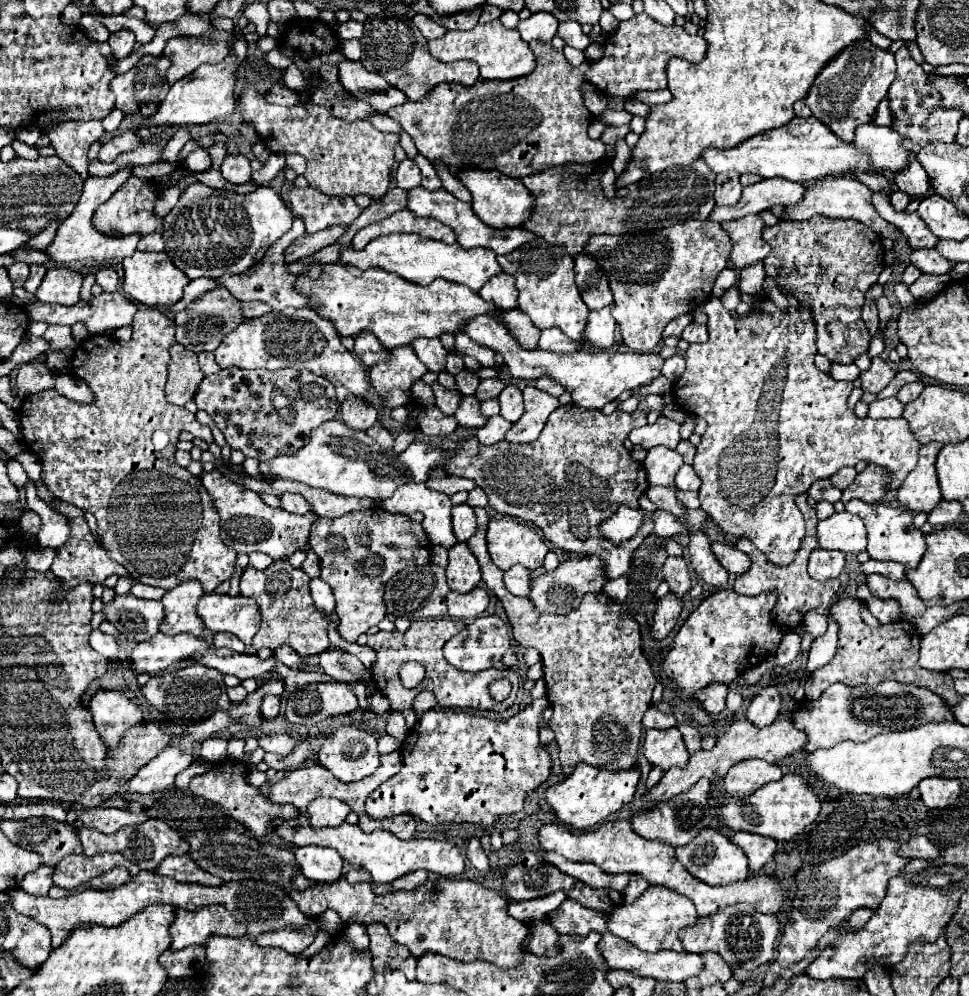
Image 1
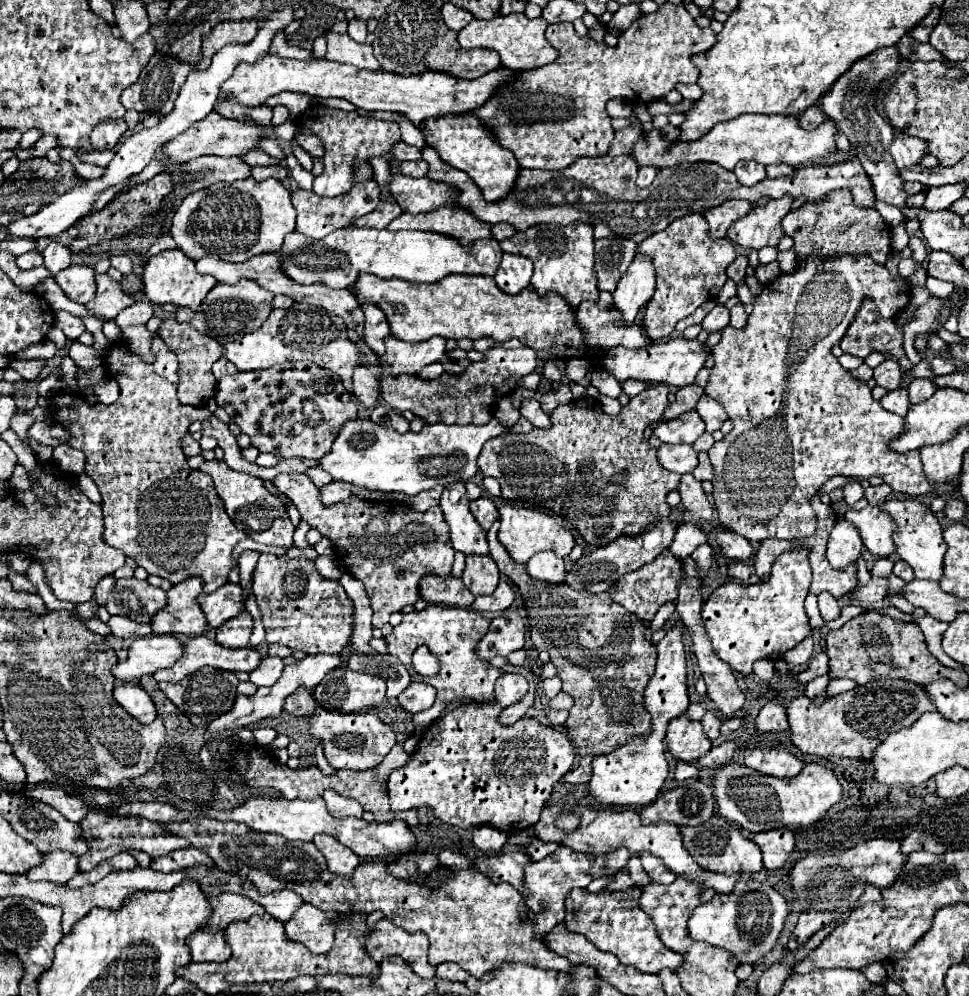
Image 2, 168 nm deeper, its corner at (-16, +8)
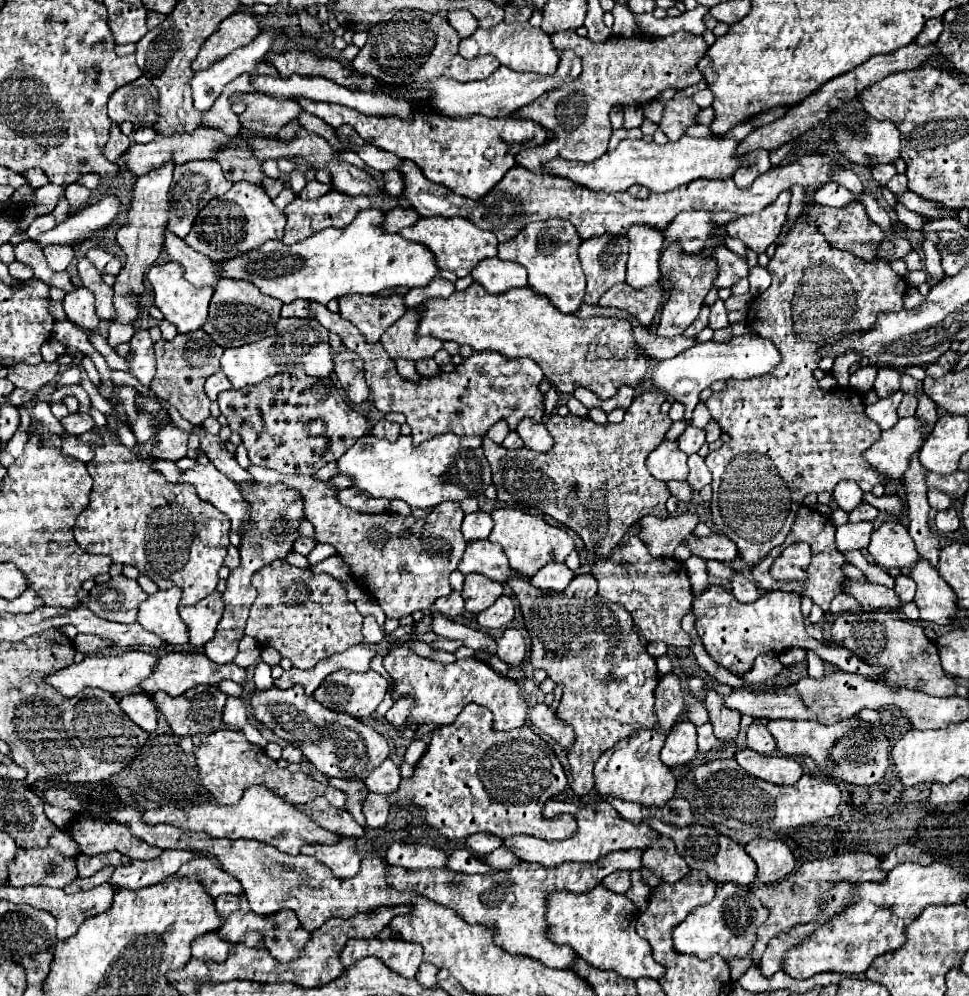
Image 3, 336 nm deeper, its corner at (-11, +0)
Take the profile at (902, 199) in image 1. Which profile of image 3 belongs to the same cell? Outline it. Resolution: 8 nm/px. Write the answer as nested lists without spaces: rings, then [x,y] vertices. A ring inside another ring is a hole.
[[[895,175],[889,183],[887,183],[887,189],[893,193],[893,195],[903,195],[909,191],[909,185],[907,185],[907,177],[905,175]]]

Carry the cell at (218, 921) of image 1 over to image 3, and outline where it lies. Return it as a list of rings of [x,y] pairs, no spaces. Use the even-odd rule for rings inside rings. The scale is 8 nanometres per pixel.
[[[231,894],[220,895],[215,899],[216,910],[223,916],[223,925],[219,927],[219,935],[229,941],[229,943],[245,943],[247,947],[253,947],[253,945],[265,945],[265,949],[271,951],[271,955],[281,961],[281,963],[289,963],[297,957],[303,955],[305,951],[305,945],[309,943],[311,939],[311,933],[307,929],[301,927],[301,921],[297,917],[297,913],[291,913],[291,909],[283,909],[271,917],[263,917],[263,915],[257,915],[249,909],[246,895],[234,896]]]

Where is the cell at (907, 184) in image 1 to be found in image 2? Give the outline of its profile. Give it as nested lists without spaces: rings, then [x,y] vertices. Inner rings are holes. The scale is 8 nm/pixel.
[[[900,133],[900,135],[894,135],[890,153],[898,169],[910,167],[910,165],[916,165],[922,155],[926,155],[926,143],[918,137],[908,137],[906,133]]]

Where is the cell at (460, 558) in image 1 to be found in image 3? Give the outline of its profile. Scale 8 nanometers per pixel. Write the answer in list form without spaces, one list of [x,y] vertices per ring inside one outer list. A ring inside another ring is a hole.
[[[469,573],[465,575],[465,585],[463,585],[463,599],[465,599],[465,609],[469,613],[479,613],[487,609],[489,605],[495,603],[495,599],[503,593],[503,585],[497,581],[491,581],[479,573]]]

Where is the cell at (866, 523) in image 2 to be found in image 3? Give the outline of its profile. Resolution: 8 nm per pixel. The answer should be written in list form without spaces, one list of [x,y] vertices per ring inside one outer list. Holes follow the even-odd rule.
[[[883,523],[871,533],[871,543],[867,547],[869,555],[881,569],[891,567],[911,567],[919,559],[911,535],[901,523]]]

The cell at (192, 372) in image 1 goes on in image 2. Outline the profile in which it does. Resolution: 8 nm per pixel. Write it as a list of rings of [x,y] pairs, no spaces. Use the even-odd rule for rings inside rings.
[[[166,317],[162,321],[158,335],[168,345],[168,349],[174,347],[174,353],[178,357],[178,377],[180,377],[178,399],[180,403],[194,405],[194,407],[206,407],[206,403],[216,393],[216,379],[212,375],[212,365],[224,355],[224,347],[216,339],[196,331],[190,323],[178,323],[174,317]]]

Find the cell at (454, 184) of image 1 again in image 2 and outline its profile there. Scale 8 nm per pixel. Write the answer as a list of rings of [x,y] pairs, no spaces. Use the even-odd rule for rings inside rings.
[[[268,53],[268,57],[262,57],[254,65],[240,63],[234,69],[234,75],[228,79],[228,83],[222,85],[220,101],[224,97],[230,97],[236,103],[256,107],[262,105],[272,95],[278,95],[282,91],[292,91],[312,97],[340,97],[354,103],[358,109],[366,109],[366,111],[402,113],[414,125],[420,125],[424,119],[434,115],[448,115],[448,113],[462,115],[472,109],[478,109],[480,105],[484,105],[484,101],[488,101],[492,93],[496,93],[496,89],[500,89],[500,85],[508,85],[514,79],[516,73],[504,69],[502,65],[476,81],[460,81],[456,77],[448,77],[448,73],[436,73],[436,71],[400,77],[396,73],[380,71],[380,69],[378,71],[356,69],[352,65],[342,65],[328,59],[296,61]]]

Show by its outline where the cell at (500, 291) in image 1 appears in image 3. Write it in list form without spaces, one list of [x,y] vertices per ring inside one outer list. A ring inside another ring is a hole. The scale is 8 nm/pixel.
[[[497,257],[481,261],[473,269],[473,277],[477,283],[481,283],[487,289],[487,293],[493,295],[527,285],[527,269],[523,265],[501,261]]]

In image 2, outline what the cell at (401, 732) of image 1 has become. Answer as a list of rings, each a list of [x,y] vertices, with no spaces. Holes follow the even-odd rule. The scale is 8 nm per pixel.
[[[410,683],[404,693],[400,693],[398,703],[408,713],[418,713],[424,709],[430,709],[436,699],[436,689],[426,683]]]

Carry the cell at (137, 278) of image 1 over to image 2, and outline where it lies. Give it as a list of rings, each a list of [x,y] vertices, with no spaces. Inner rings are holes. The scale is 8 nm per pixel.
[[[180,249],[160,251],[158,255],[150,257],[144,267],[142,281],[144,281],[144,293],[152,303],[158,305],[172,303],[176,307],[188,307],[190,311],[198,311],[208,291],[218,283],[212,275],[198,275],[194,261],[188,255],[184,255]]]

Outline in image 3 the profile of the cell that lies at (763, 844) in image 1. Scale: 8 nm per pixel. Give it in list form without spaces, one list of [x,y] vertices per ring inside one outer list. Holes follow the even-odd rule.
[[[755,837],[753,841],[749,841],[745,845],[745,851],[757,863],[757,877],[763,883],[781,881],[795,867],[793,853],[783,841],[771,841],[771,839]]]

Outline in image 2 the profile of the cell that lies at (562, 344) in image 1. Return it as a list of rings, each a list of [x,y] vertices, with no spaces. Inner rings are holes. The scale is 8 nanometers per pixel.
[[[600,293],[598,301],[584,301],[584,305],[576,309],[576,321],[590,347],[614,349],[622,345],[630,349],[646,349],[654,343],[638,323],[622,325],[620,311],[610,293]]]

